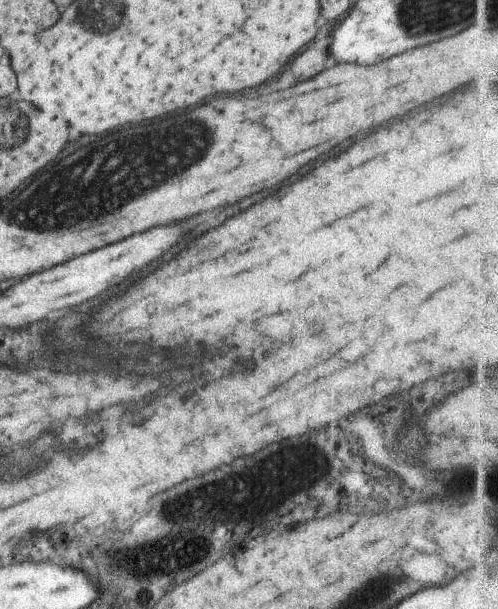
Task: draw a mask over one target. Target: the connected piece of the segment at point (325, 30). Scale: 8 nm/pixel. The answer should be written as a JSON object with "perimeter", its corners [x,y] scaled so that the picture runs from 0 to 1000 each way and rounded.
{"perimeter":[[[683,31],[659,33],[641,46],[633,66],[624,72],[616,72],[616,79],[592,92],[592,99],[584,99],[580,115],[588,118],[592,131],[616,131],[624,125],[633,125],[637,118],[653,115],[657,108],[673,105],[661,95],[657,76],[665,69],[667,49],[679,41]]]}

